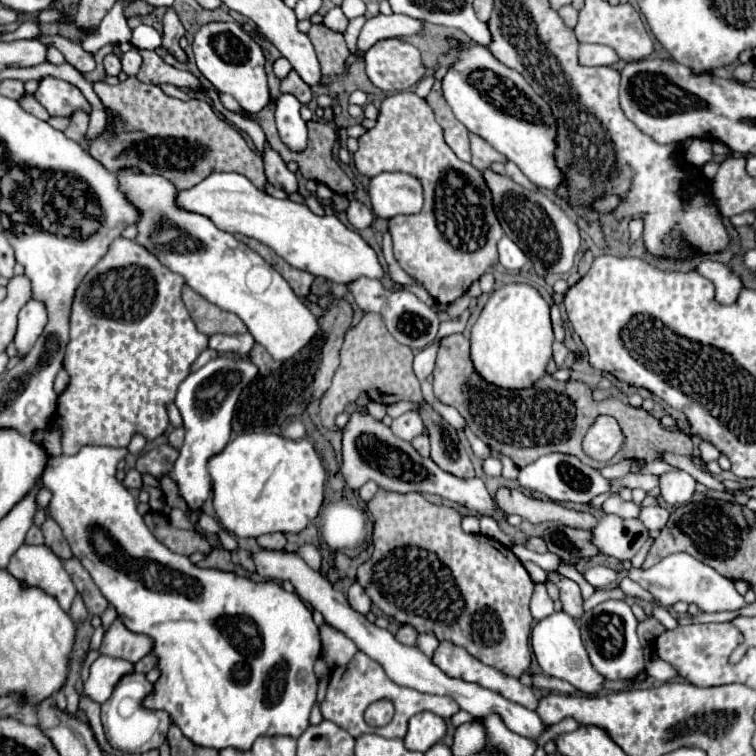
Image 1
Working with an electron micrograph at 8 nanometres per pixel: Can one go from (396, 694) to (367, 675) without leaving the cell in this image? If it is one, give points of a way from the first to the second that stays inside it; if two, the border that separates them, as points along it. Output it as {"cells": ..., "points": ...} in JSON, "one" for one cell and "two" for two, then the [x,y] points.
{"cells":"one","points":[[379,688]]}

